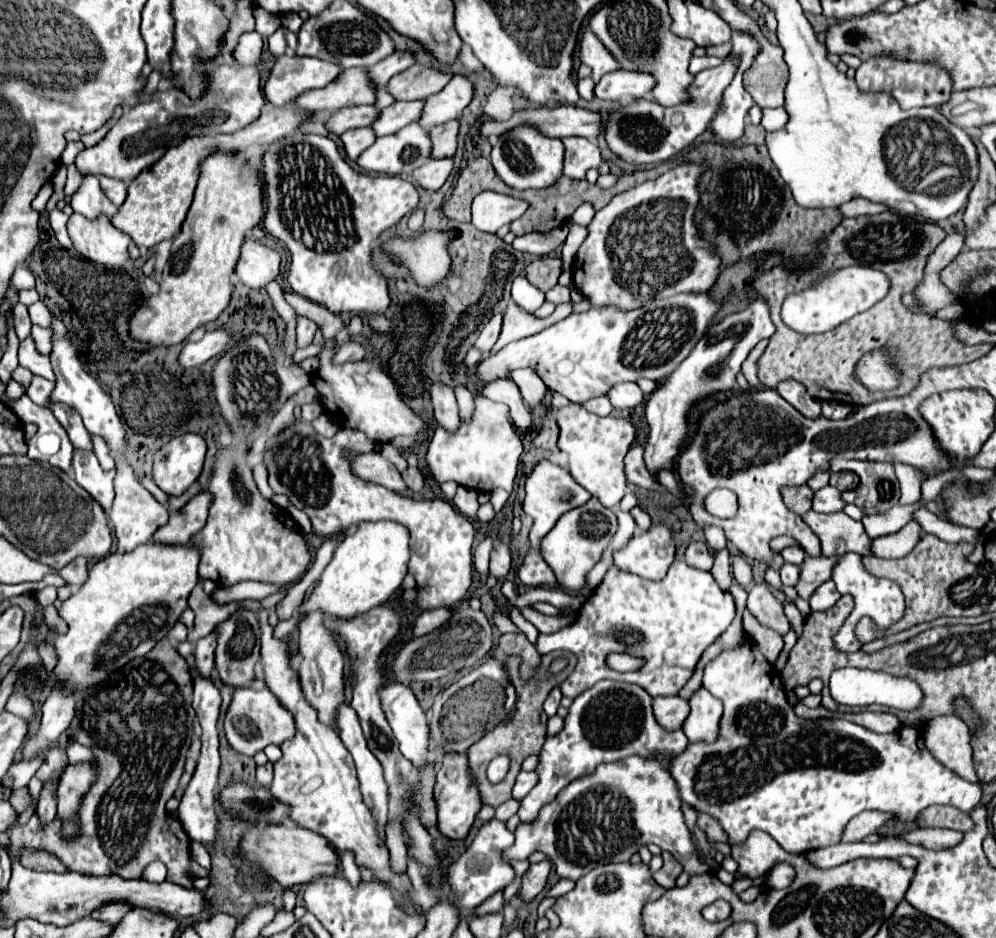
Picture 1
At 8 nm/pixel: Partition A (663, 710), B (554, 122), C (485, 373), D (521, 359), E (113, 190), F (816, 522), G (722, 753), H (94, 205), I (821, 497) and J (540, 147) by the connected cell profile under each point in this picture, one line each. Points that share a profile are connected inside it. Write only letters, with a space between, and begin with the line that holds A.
A
B
C D
E
F
G
H
I
J

